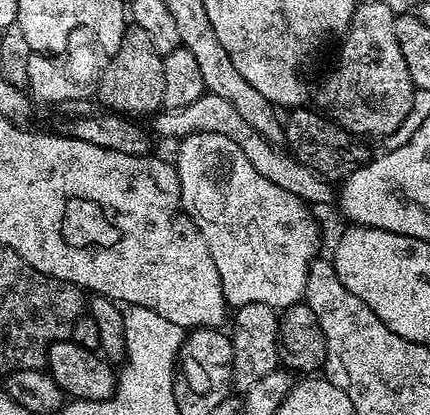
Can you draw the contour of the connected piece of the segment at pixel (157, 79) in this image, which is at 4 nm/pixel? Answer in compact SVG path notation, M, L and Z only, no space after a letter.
M129 25L122 36L122 48L118 48L118 52L114 52L110 60L103 63L98 99L104 108L120 116L155 115L164 104L162 88L166 80L162 80L163 71L163 57L158 48L154 48L150 36L146 36L142 28Z

